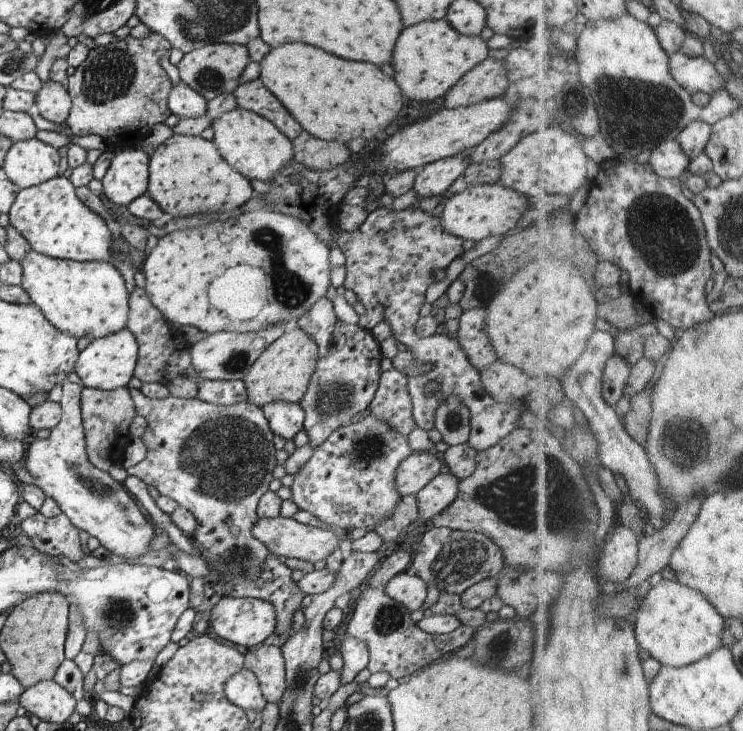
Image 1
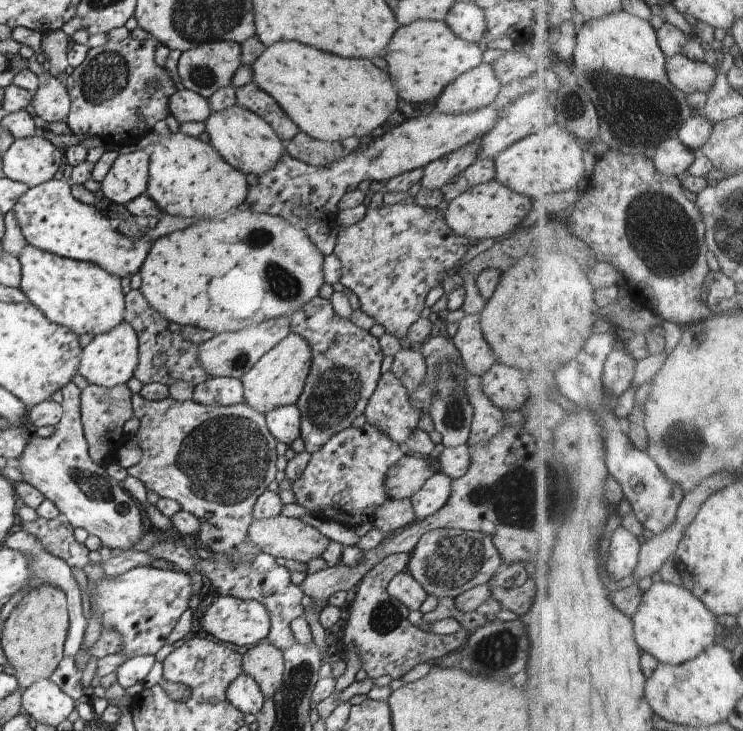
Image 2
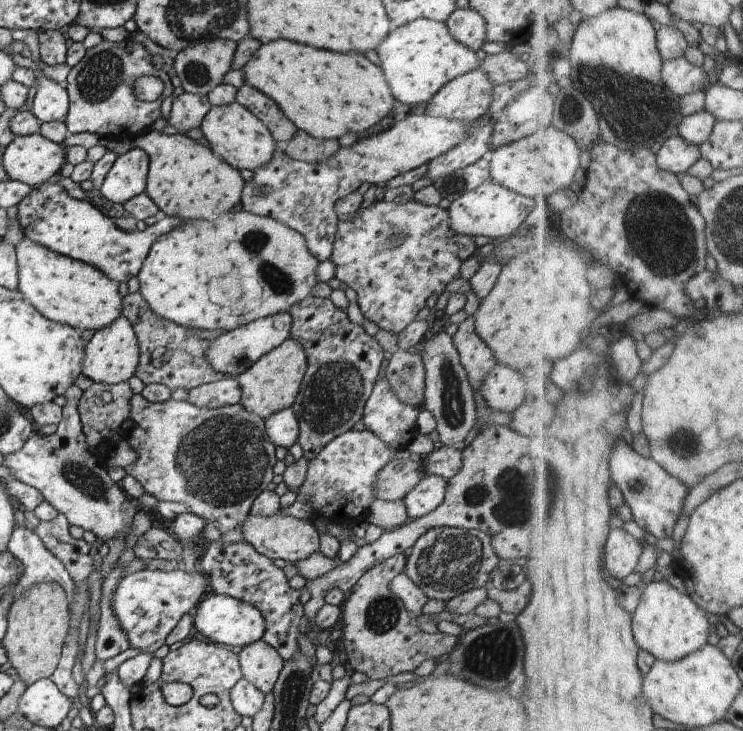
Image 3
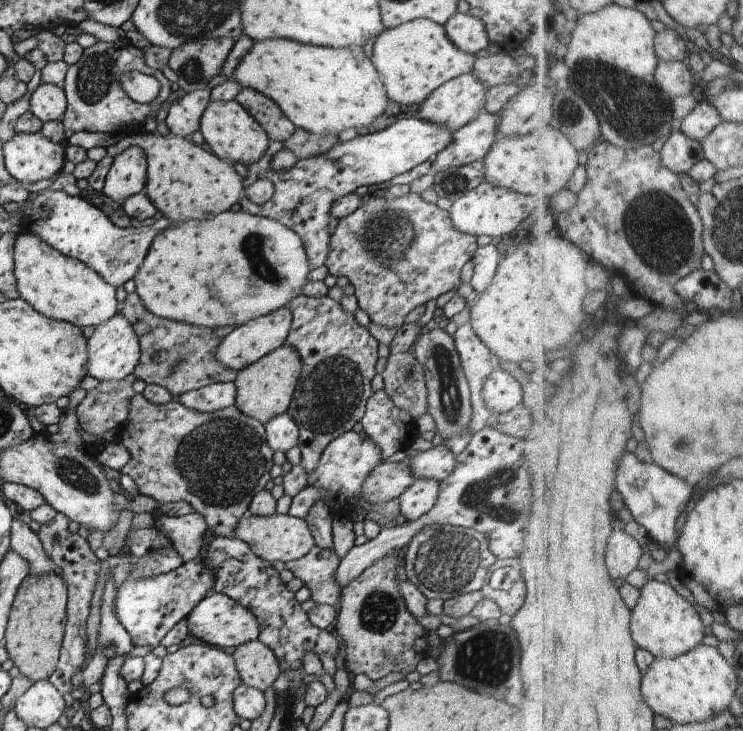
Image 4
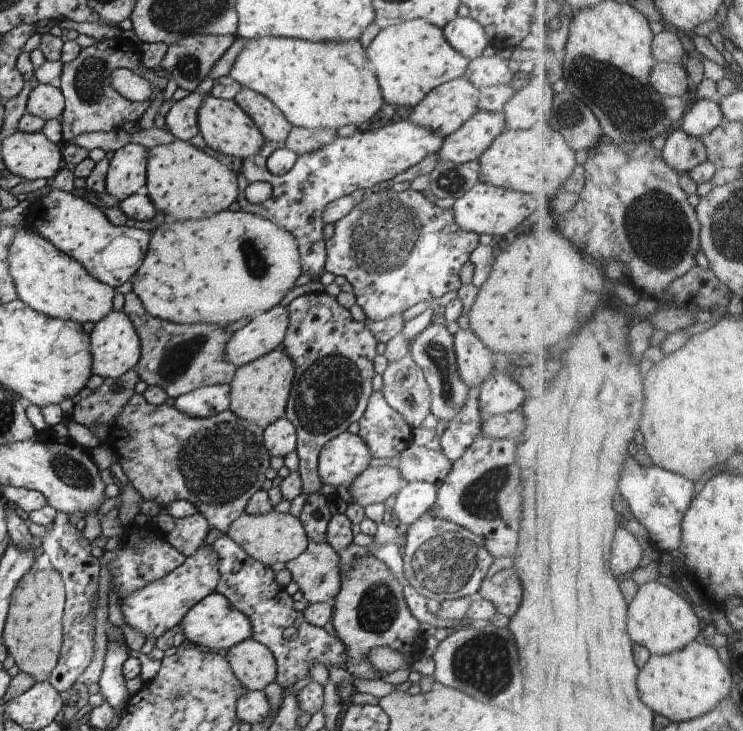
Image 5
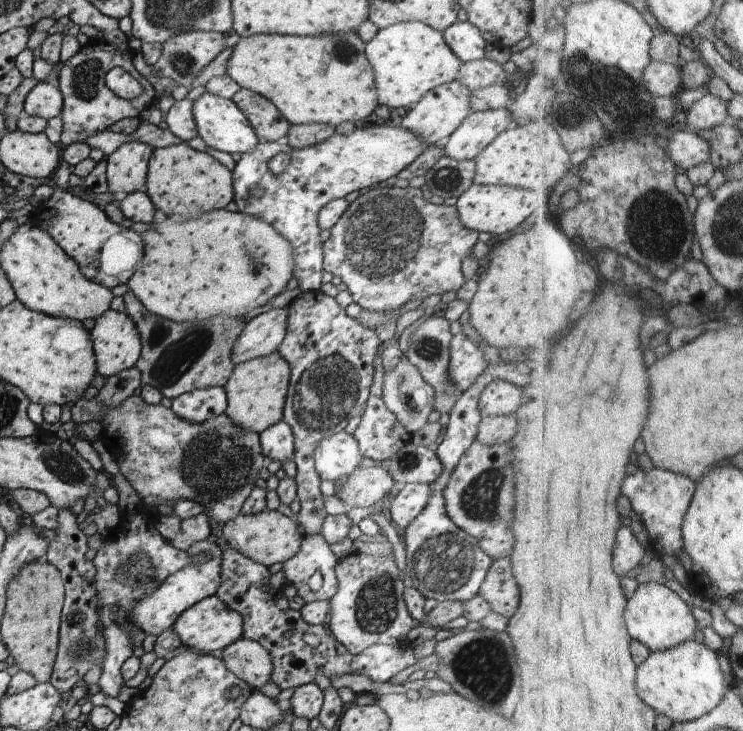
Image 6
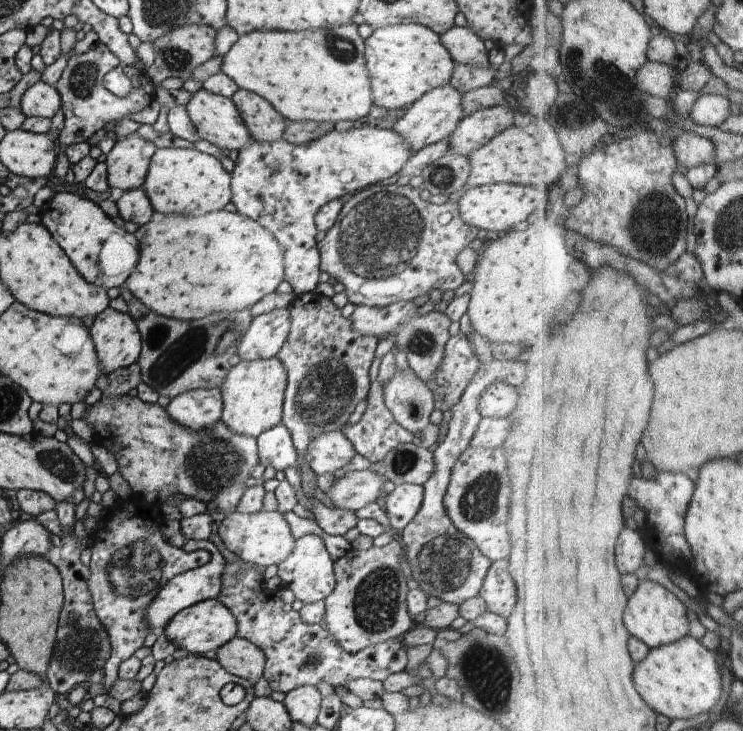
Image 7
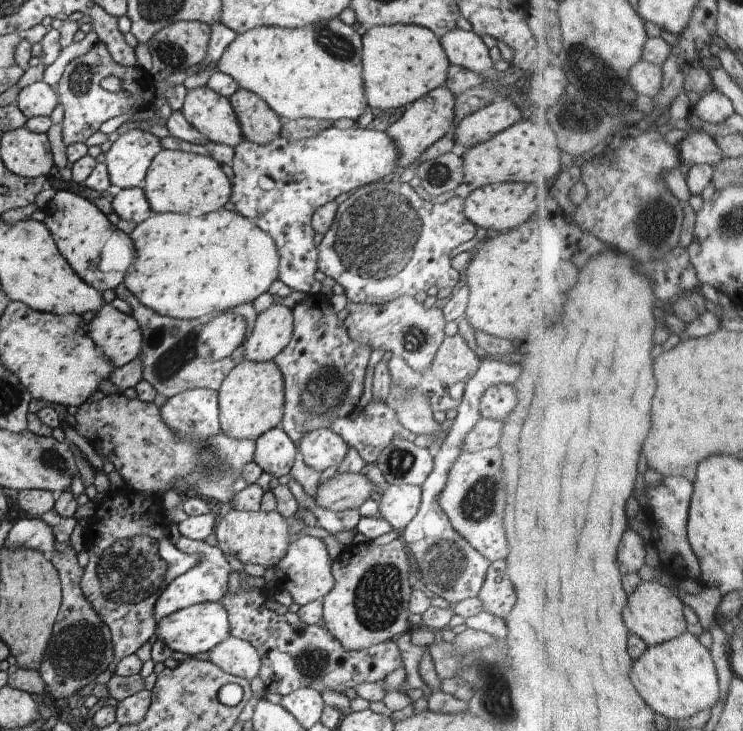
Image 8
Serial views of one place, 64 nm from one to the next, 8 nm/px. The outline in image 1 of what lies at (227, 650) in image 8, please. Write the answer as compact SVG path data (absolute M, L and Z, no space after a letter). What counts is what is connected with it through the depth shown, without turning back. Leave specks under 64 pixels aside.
M262 644L256 650L244 651L244 667L257 677L266 702L276 702L285 691L285 660L281 648Z

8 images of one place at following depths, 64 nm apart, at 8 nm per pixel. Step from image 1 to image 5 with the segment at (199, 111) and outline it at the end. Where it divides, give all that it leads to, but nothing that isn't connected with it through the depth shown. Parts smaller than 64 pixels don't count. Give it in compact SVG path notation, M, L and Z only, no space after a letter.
M192 92L179 101L174 100L174 104L165 116L165 126L176 139L189 141L199 133L197 112L203 98L204 95Z

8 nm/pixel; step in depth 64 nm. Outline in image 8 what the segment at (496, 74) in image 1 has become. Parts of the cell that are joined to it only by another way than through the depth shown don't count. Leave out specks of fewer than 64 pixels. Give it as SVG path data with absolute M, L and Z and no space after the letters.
M436 87L427 92L422 98L414 101L410 108L402 114L401 118L394 122L386 134L395 142L399 156L397 166L401 172L404 168L413 165L421 154L440 140L448 131L454 129L453 118L455 115L455 95L446 87Z

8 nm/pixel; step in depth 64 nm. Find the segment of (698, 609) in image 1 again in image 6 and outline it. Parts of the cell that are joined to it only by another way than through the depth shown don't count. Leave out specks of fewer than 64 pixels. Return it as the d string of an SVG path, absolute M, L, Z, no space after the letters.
M658 582L642 583L636 596L630 599L628 624L634 638L647 644L653 651L673 649L696 639L700 628L694 608L678 592Z

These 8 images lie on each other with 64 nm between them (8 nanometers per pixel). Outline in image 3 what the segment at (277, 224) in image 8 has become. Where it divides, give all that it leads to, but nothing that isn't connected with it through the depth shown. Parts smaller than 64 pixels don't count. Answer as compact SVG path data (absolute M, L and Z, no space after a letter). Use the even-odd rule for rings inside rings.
M410 114L410 116L408 116L408 118L404 118L402 122L394 124L392 128L388 128L388 130L386 130L384 134L374 134L374 136L370 136L370 140L358 139L356 143L352 144L351 146L341 147L337 150L337 153L334 153L331 157L326 158L326 160L321 160L320 162L306 162L291 159L284 153L284 150L282 149L282 144L278 143L276 146L276 151L274 151L273 157L265 165L259 166L259 168L254 171L254 176L252 176L252 179L246 182L246 188L241 196L243 210L251 212L255 215L264 215L265 217L272 217L274 220L277 220L278 222L283 222L284 224L286 224L286 226L292 228L292 230L299 232L305 238L308 250L319 260L319 262L324 262L324 260L328 260L330 258L330 255L332 254L335 232L337 229L337 224L339 223L338 214L335 211L335 202L337 200L340 200L340 198L348 196L348 194L350 194L351 192L356 191L356 189L361 184L364 184L364 182L369 182L372 185L377 185L379 182L387 183L389 180L392 180L395 176L404 174L405 172L415 169L416 167L422 166L423 164L428 165L431 160L434 160L437 156L444 154L444 152L446 152L448 149L451 149L453 146L456 146L456 144L460 143L461 140L471 131L471 128L474 125L477 125L477 122L479 120L480 119L477 119L476 121L466 122L457 121L454 119L447 119L444 117L424 116L424 114L420 114L420 116L418 116L418 114ZM260 186L266 186L266 189L268 190L268 193L266 195L258 196L258 194L256 194Z

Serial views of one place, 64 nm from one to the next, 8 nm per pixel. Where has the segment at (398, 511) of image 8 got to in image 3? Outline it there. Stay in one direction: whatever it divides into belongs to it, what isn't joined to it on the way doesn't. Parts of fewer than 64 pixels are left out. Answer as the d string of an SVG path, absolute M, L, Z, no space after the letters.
M438 475L424 476L421 481L403 498L410 520L432 512L446 494L447 479Z

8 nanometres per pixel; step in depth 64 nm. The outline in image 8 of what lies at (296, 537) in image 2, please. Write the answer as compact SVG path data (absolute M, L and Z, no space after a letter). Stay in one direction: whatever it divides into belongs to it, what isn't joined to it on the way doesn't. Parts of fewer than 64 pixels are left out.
M234 508L218 521L215 533L224 554L233 554L243 564L260 564L264 569L275 567L283 559L291 535L286 519L276 510L246 512Z

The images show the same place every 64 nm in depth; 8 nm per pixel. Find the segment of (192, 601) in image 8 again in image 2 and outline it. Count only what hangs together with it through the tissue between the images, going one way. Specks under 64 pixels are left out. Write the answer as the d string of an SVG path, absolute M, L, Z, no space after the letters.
M134 567L124 574L106 576L98 586L87 584L89 590L91 608L99 609L102 613L102 627L110 625L111 629L116 629L123 640L123 647L120 653L128 655L129 658L136 655L154 655L162 646L167 644L168 635L176 626L178 619L190 609L190 599L193 596L191 574L181 570L157 569L156 567Z

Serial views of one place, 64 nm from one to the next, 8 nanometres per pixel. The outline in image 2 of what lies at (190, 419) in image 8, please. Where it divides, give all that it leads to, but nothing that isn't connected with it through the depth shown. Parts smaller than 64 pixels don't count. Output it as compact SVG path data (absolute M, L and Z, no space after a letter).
M214 377L193 388L192 401L209 407L225 407L245 402L239 378Z

